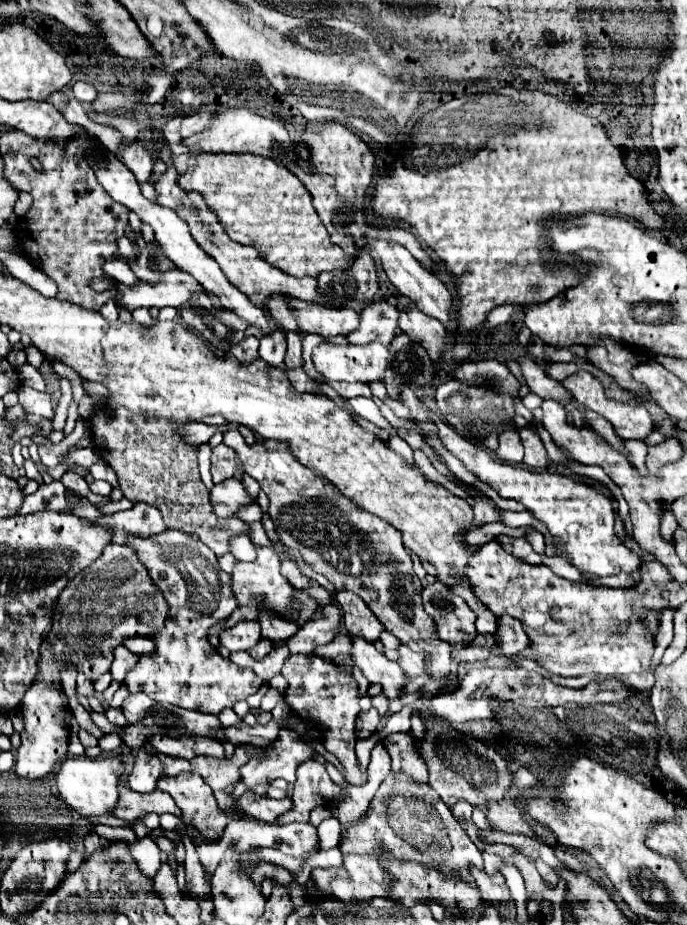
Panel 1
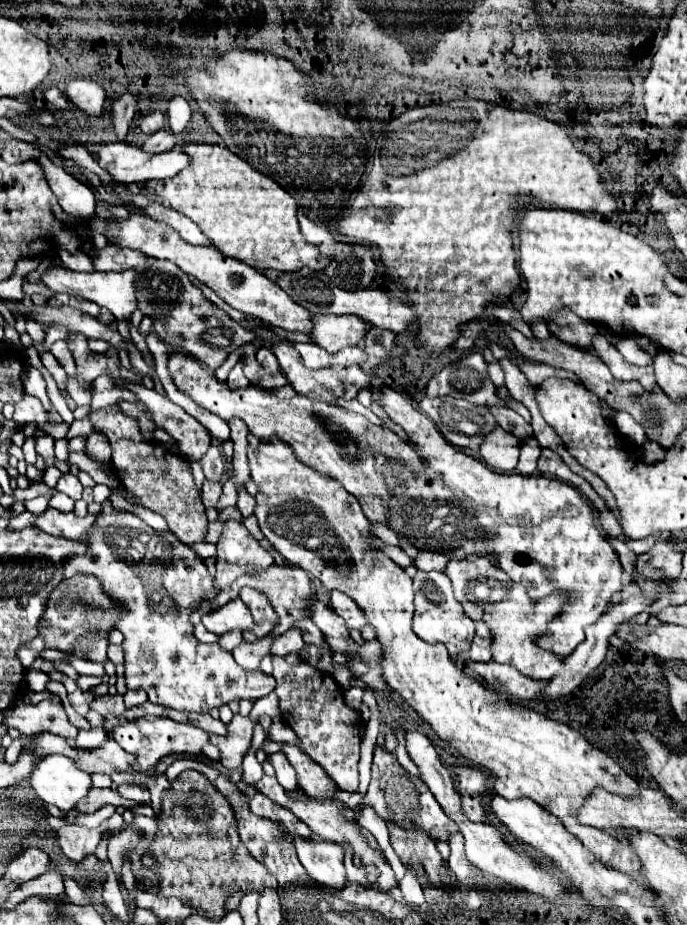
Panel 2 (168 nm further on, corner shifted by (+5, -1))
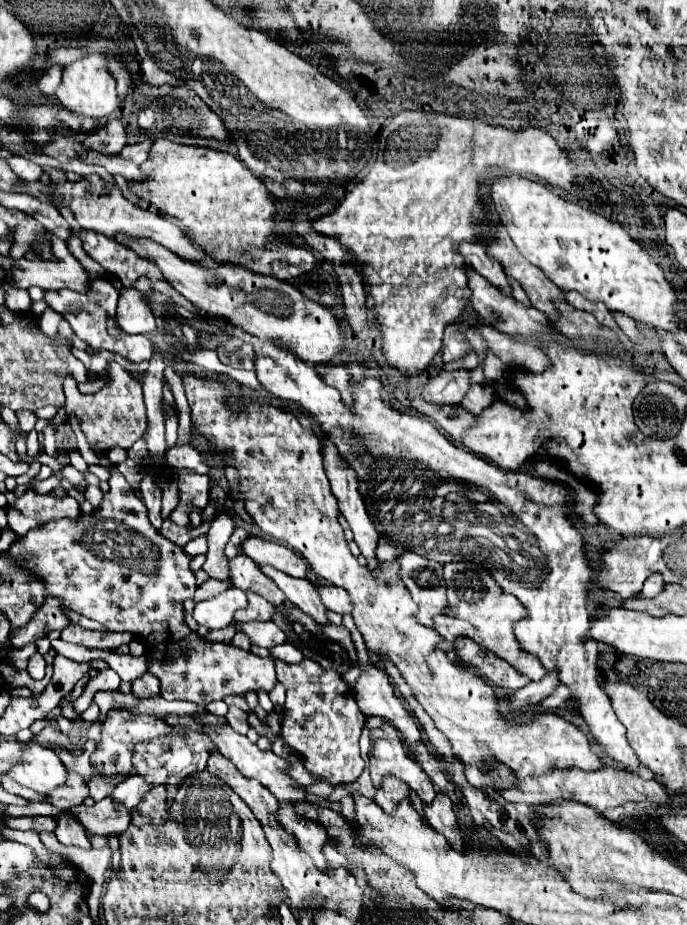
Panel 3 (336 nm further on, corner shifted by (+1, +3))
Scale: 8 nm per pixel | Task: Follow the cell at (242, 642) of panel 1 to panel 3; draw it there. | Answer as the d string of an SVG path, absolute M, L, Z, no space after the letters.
M230 587L228 591L216 597L196 603L192 615L198 621L198 625L204 625L206 629L222 629L228 627L234 619L234 613L238 609L246 609L246 605L246 593L236 587Z

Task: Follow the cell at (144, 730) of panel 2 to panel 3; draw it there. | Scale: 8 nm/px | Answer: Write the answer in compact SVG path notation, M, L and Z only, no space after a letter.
M110 709L106 717L102 717L102 737L100 743L96 745L96 751L90 755L90 763L100 777L114 777L124 775L128 777L132 771L132 749L140 741L148 741L154 737L162 735L162 721L156 717L148 715L134 715L130 711L120 711L120 709Z

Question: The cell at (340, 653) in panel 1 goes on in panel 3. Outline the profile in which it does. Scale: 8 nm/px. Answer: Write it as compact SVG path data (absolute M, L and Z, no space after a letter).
M246 593L246 595L248 595L246 611L238 611L234 615L234 619L238 623L246 623L246 621L270 621L272 615L276 613L274 607L264 597L258 597L256 593Z

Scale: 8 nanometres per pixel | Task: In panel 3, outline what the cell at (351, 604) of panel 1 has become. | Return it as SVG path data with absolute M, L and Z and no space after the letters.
M318 583L316 589L318 589L318 595L320 595L320 601L322 601L330 611L336 611L336 613L340 613L340 615L352 613L352 605L350 605L348 593L346 593L344 589L338 589L338 587L334 587L334 585L324 585L324 583Z

